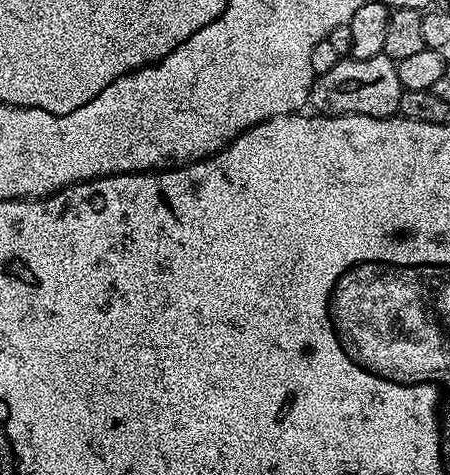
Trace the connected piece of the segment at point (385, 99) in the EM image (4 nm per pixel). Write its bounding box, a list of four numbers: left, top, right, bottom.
[309,56,403,117]

